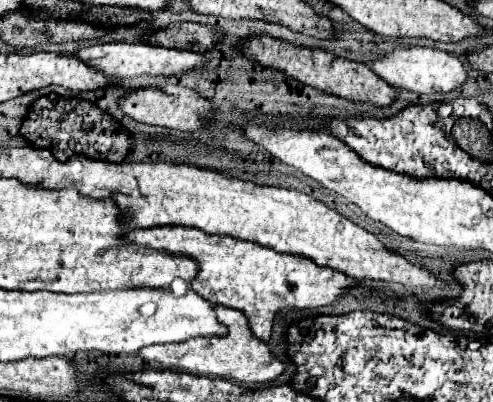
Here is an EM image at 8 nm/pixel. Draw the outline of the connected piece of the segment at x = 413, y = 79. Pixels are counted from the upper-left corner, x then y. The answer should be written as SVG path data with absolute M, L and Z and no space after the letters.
M396 48L392 54L384 58L376 58L368 64L368 68L384 78L388 84L404 90L412 90L418 94L434 94L434 92L450 92L468 82L468 72L464 62L448 52L432 50L432 48Z

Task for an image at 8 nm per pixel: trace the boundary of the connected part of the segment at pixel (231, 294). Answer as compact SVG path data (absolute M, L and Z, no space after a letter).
M148 228L132 230L124 242L142 244L150 248L164 248L172 254L192 256L200 264L198 276L192 280L192 288L212 304L230 306L244 312L250 320L252 332L260 340L270 340L274 316L282 310L310 310L328 306L338 300L348 288L356 286L358 280L344 272L328 266L318 266L304 256L278 254L272 248L232 238L232 236L210 236L198 232L198 228Z

